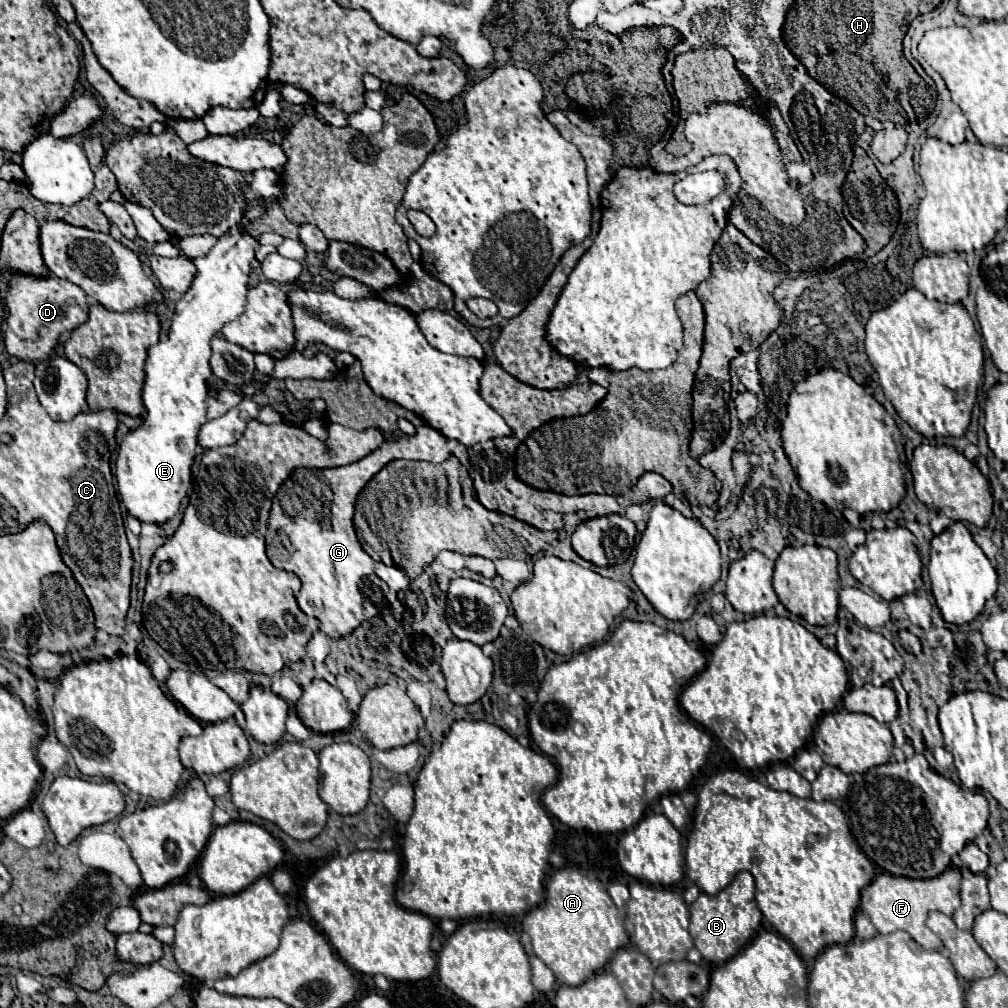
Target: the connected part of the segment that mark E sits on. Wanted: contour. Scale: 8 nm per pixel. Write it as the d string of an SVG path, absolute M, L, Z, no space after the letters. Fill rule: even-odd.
M256 169L246 175L246 185L240 187L246 207L242 221L232 225L208 255L190 259L196 267L192 287L176 303L168 339L148 349L144 365L146 379L142 389L142 403L146 415L142 425L132 429L120 443L114 463L114 477L118 493L128 513L140 521L166 523L172 519L186 497L190 487L190 467L196 455L196 435L206 423L206 381L210 379L210 341L222 329L224 323L240 317L246 305L248 275L252 271L258 239L252 233L242 233L258 217L266 213L266 203L278 203L284 199L284 175L274 169Z

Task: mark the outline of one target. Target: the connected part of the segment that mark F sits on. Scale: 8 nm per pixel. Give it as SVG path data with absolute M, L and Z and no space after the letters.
M946 869L940 877L934 879L908 879L908 877L880 873L862 893L860 907L872 919L878 933L888 935L892 931L910 933L924 949L942 951L944 945L940 937L926 927L926 917L930 911L940 911L944 915L952 915L960 907L960 881L962 875L958 869Z

